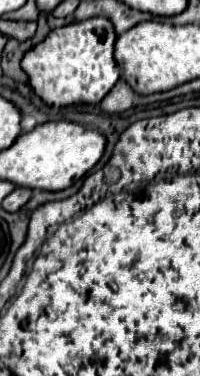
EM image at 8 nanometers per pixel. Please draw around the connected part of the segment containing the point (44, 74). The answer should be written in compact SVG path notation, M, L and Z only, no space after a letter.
M108 18L72 22L52 30L40 44L30 48L20 66L28 74L34 94L48 106L98 104L120 80L120 68L112 56L114 42L116 34Z

